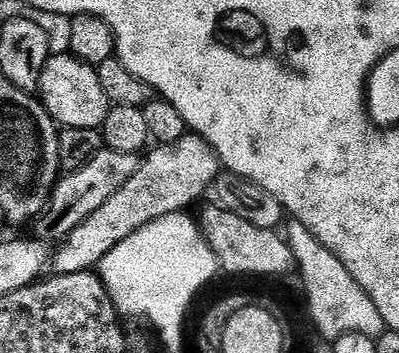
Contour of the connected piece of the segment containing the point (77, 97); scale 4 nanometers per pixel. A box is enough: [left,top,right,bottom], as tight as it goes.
[37,52,111,129]

